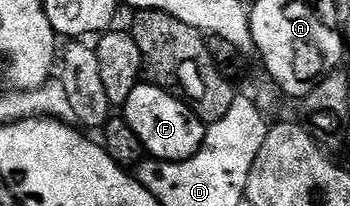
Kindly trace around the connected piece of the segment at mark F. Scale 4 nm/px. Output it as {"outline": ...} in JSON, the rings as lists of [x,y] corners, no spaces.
{"outline":[[[141,81],[133,93],[129,93],[123,102],[121,115],[126,119],[129,129],[141,137],[144,152],[155,161],[182,163],[185,159],[192,159],[207,135],[203,120],[178,95],[172,95],[167,88],[156,87],[150,81]]]}

